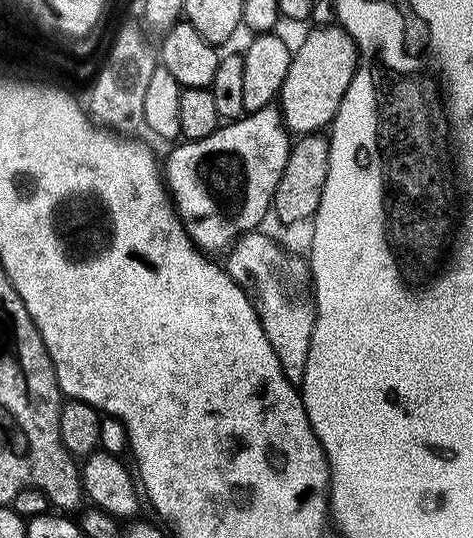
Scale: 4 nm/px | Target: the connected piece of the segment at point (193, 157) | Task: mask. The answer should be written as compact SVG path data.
M269 106L247 113L239 120L221 123L216 132L206 138L184 140L176 146L177 148L162 160L162 180L176 215L192 244L204 254L216 254L212 252L220 251L223 253L231 249L241 236L257 231L264 215L269 215L272 195L276 193L282 170L286 170L288 161L290 133L284 127L284 118L279 107Z

